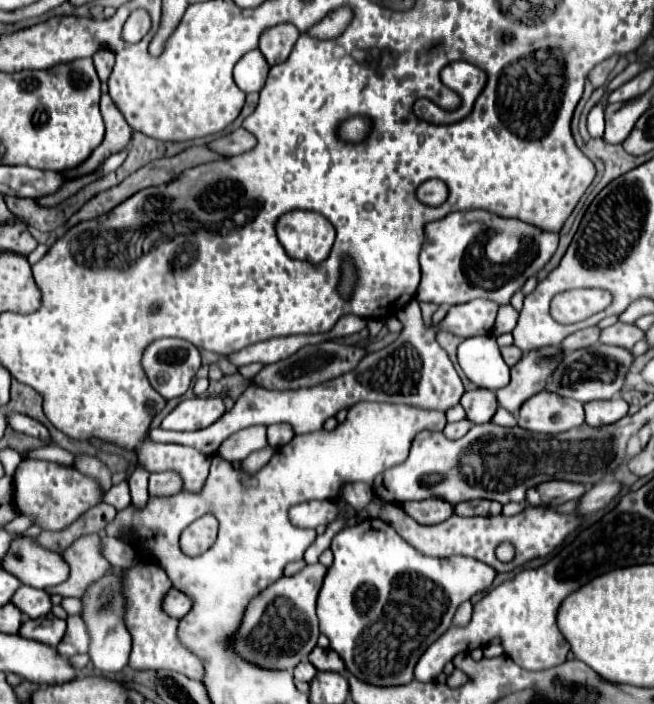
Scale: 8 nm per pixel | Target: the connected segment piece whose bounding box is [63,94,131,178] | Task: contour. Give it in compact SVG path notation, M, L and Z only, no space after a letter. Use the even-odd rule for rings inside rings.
M103 94L101 96L101 116L105 120L105 140L101 142L99 148L93 150L93 154L75 170L71 172L65 172L63 176L65 178L79 178L79 176L85 176L85 174L91 174L107 156L123 150L129 140L131 140L131 128L129 124L125 122L123 114L117 110L117 106L111 102L109 94Z

